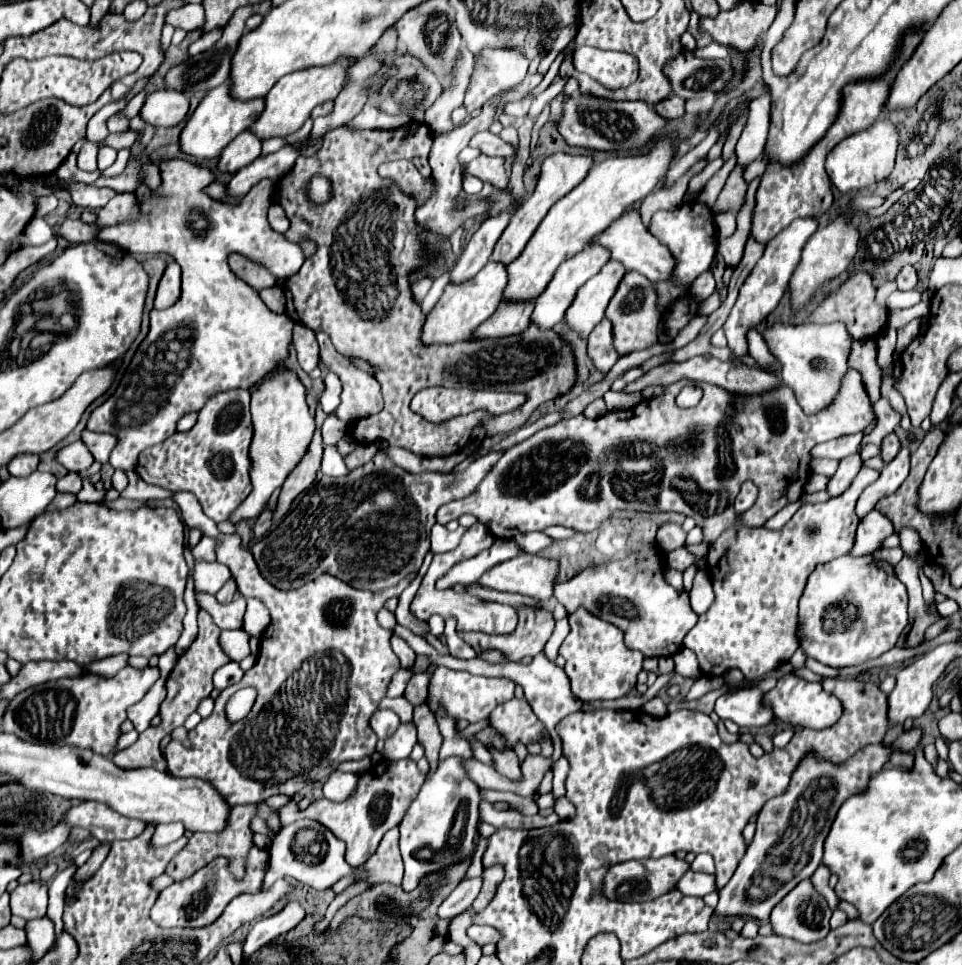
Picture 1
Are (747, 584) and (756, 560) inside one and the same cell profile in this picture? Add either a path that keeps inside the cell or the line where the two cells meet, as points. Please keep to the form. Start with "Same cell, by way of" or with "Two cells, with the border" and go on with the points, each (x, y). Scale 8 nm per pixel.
Same cell, by way of (754, 572)

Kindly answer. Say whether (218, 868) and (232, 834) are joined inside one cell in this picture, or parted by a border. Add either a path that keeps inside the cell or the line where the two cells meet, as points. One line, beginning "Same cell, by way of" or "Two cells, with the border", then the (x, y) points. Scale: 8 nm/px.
Two cells, with the border (223, 857), (228, 857), (231, 860), (230, 872), (233, 872), (235, 877), (244, 877), (245, 859), (254, 844)

